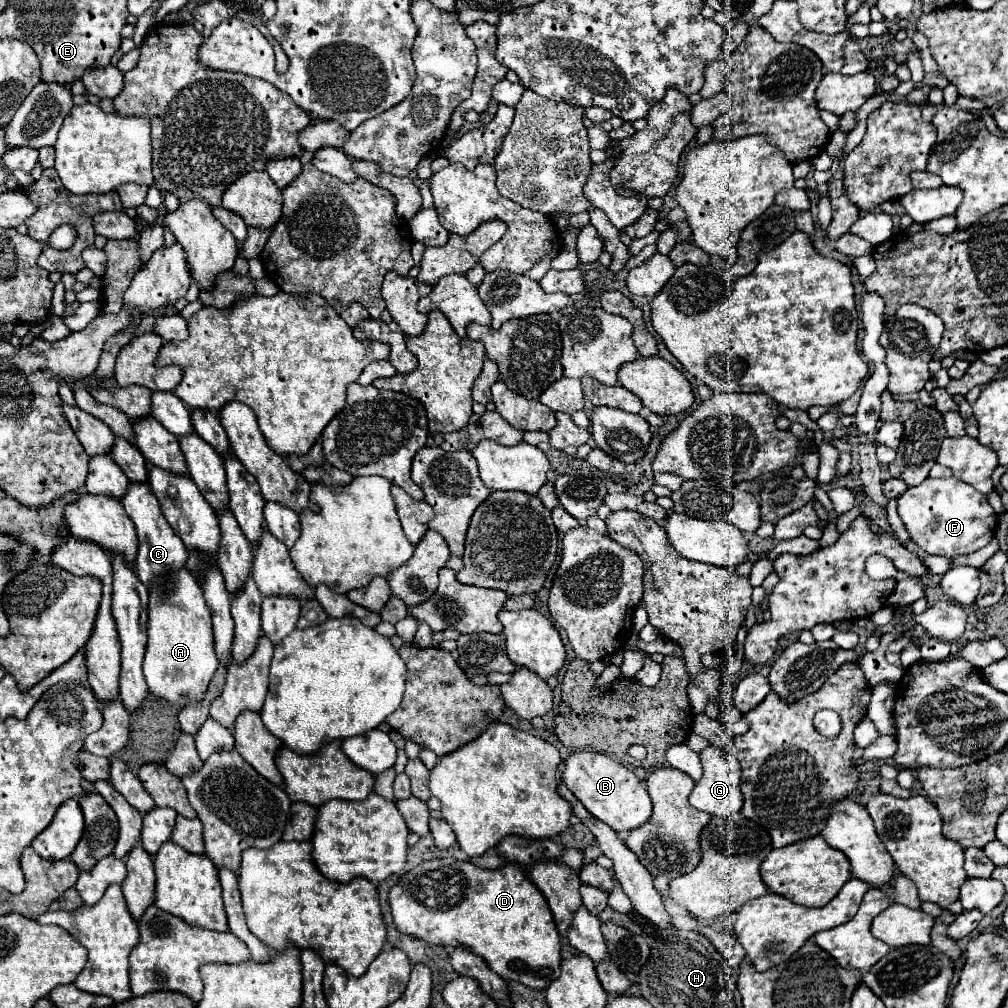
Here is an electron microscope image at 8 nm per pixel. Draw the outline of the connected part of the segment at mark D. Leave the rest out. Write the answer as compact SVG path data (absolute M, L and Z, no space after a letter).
M454 856L426 860L390 888L390 908L398 932L428 944L468 948L504 980L544 990L560 976L560 934L552 912L516 864L484 870Z

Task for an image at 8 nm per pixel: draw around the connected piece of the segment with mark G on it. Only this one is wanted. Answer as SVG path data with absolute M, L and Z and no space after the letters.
M708 746L700 752L700 760L704 766L704 776L696 782L692 794L690 794L690 804L696 810L716 814L722 818L730 818L740 814L742 810L742 792L740 792L740 762L724 752L722 748Z

